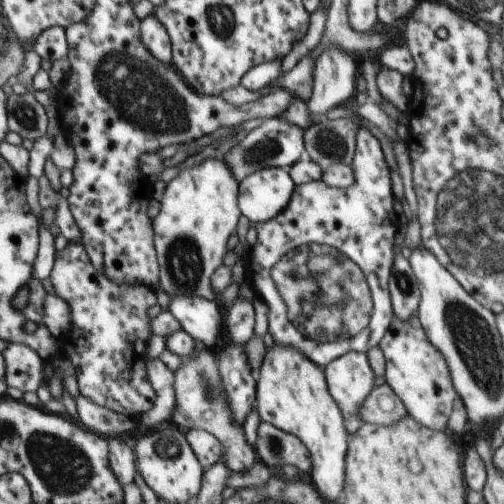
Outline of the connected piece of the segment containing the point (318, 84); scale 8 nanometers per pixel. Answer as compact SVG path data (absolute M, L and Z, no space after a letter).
M336 47L324 49L315 62L314 92L306 104L315 123L334 106L344 106L356 95L356 62Z

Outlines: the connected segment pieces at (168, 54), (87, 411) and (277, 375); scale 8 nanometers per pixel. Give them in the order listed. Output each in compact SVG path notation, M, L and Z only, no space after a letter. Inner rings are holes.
M156 15L147 16L141 20L140 28L142 42L153 54L153 57L165 63L172 63L171 36L159 18Z
M82 394L75 398L75 402L78 423L88 431L99 435L104 434L106 439L130 432L134 428L134 422L129 416L118 414L105 406L100 406Z
M276 343L265 353L255 389L256 410L261 420L298 436L313 460L309 473L312 484L322 498L334 502L344 488L344 462L350 436L342 411L330 394L325 370L298 349Z

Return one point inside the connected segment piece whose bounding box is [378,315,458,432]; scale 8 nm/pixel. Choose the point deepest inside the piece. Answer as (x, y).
(416, 370)

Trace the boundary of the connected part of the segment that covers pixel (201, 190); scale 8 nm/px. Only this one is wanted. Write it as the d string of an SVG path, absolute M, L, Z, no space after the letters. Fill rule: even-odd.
M222 156L207 159L200 166L181 170L178 177L167 182L160 200L160 212L152 220L153 241L159 262L159 286L170 297L203 298L213 301L215 290L211 285L214 271L222 266L228 252L228 238L236 232L241 210L238 204L239 182L230 172Z

